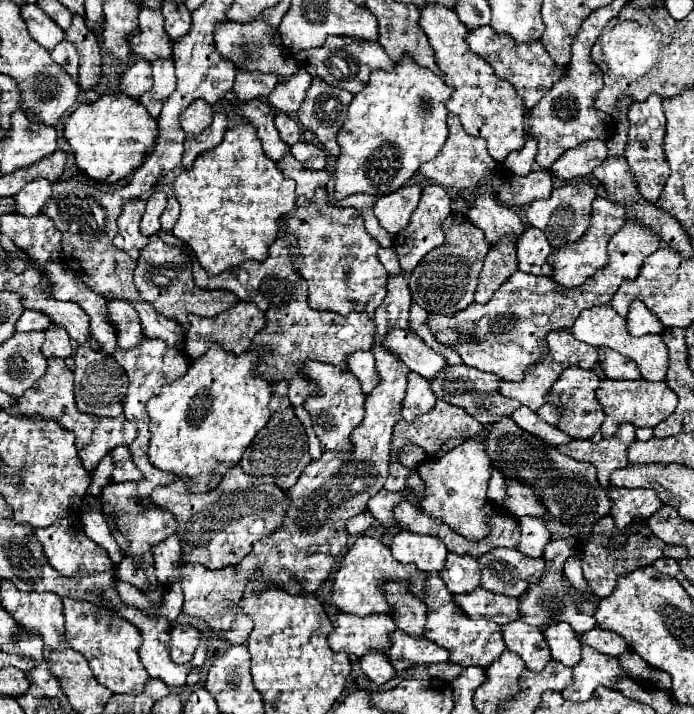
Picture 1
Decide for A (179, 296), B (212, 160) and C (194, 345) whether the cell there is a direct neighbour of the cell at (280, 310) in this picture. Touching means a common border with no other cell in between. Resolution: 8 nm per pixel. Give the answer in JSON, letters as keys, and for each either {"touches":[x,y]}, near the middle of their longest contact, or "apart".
{"A":{"touches":[209,288]},"B":{"touches":[235,265]},"C":{"touches":[263,315]}}

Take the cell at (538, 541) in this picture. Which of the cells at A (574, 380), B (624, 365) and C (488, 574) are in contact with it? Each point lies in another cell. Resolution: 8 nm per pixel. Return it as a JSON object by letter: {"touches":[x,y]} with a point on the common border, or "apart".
{"A":"apart","B":"apart","C":{"touches":[527,554]}}

